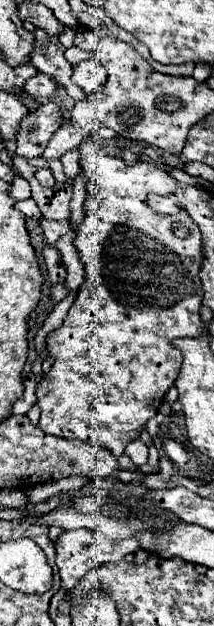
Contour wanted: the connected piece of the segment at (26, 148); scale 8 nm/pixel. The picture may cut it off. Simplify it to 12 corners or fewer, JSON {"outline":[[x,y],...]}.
{"outline":[[46,102],[20,120],[16,154],[38,158],[60,128],[60,106]]}

